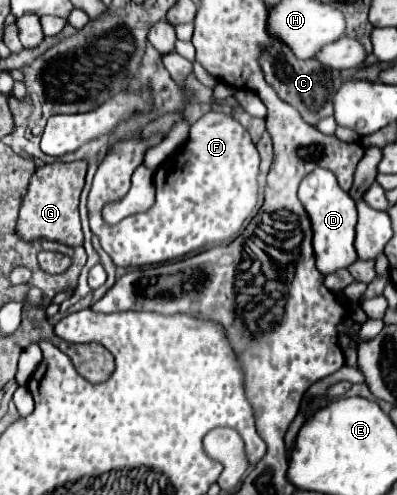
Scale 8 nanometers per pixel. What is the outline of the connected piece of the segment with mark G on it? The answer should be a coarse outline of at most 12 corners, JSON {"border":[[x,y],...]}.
{"border":[[88,163],[36,169],[22,199],[22,241],[82,245],[78,199]]}

